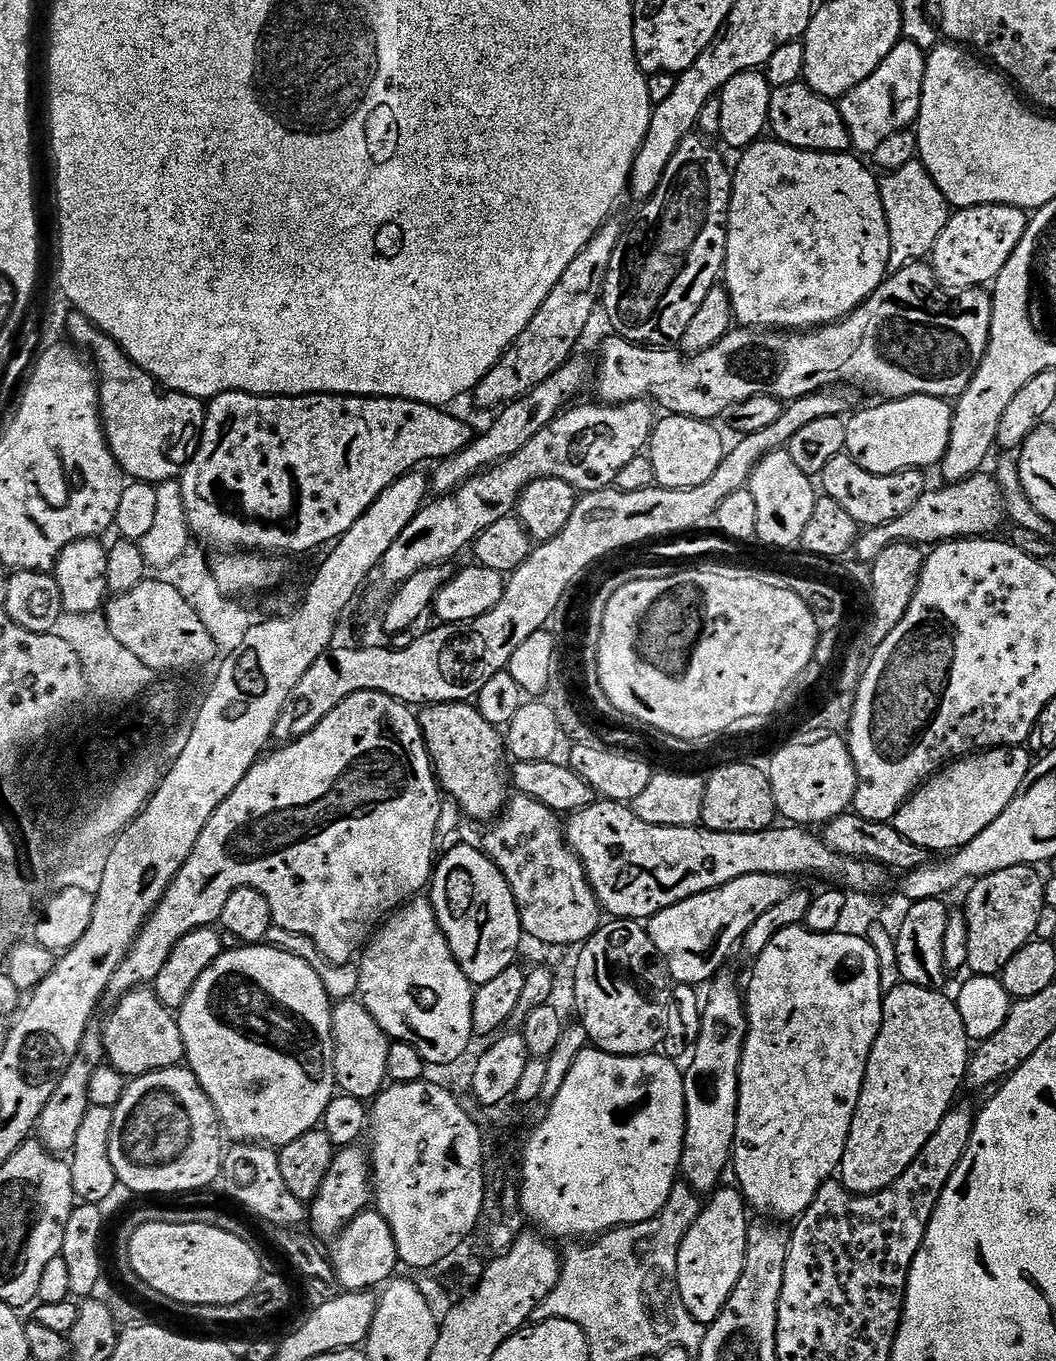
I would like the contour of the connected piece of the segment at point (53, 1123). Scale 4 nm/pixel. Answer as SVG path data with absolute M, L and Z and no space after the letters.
M85 1038L80 1047L80 1052L74 1054L70 1066L62 1074L54 1094L50 1094L50 1102L42 1110L40 1120L36 1123L38 1139L49 1152L57 1154L71 1154L74 1150L74 1142L78 1139L78 1129L82 1127L90 1102L90 1078L94 1075L94 1070L98 1070L100 1065L105 1063L103 1039Z

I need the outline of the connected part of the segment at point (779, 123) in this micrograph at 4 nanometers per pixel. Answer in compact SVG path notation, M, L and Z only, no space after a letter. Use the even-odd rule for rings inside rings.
M797 82L778 86L772 89L770 94L770 114L768 115L768 128L775 139L781 140L786 146L794 146L798 150L810 150L811 152L848 152L850 141L848 139L848 127L840 119L840 109L833 101L819 96L809 84Z

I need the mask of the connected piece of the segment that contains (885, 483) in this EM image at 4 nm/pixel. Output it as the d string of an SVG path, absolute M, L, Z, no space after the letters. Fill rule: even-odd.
M841 454L826 462L820 471L818 484L823 495L834 498L834 502L838 502L838 506L842 506L842 510L854 518L857 526L877 528L886 522L894 522L894 518L902 518L902 514L906 514L906 510L910 510L910 506L922 498L926 490L924 476L923 471L914 468L894 474L870 474L870 470L862 470L862 466L858 466L851 456Z

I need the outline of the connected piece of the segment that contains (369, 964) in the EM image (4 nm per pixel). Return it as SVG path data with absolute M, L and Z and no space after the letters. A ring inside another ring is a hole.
M427 895L413 896L381 923L363 949L358 967L358 999L389 1041L409 1044L428 1066L452 1064L463 1058L468 1043L474 1040L474 986L462 974Z

